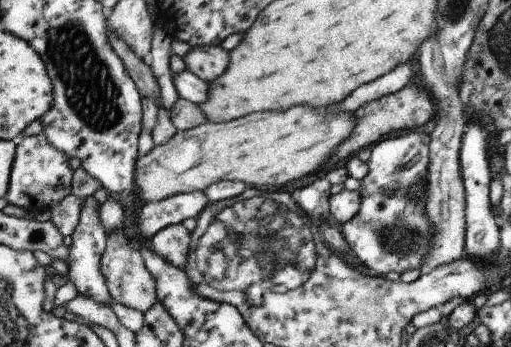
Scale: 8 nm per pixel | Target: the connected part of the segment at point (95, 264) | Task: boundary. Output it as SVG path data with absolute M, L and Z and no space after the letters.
M94 196L86 197L80 213L80 218L72 233L73 242L69 245L70 265L67 277L71 280L78 291L78 294L87 294L94 300L109 304L113 299L108 290L108 284L101 273L99 261L101 255L107 251L107 233L100 220L100 207Z

